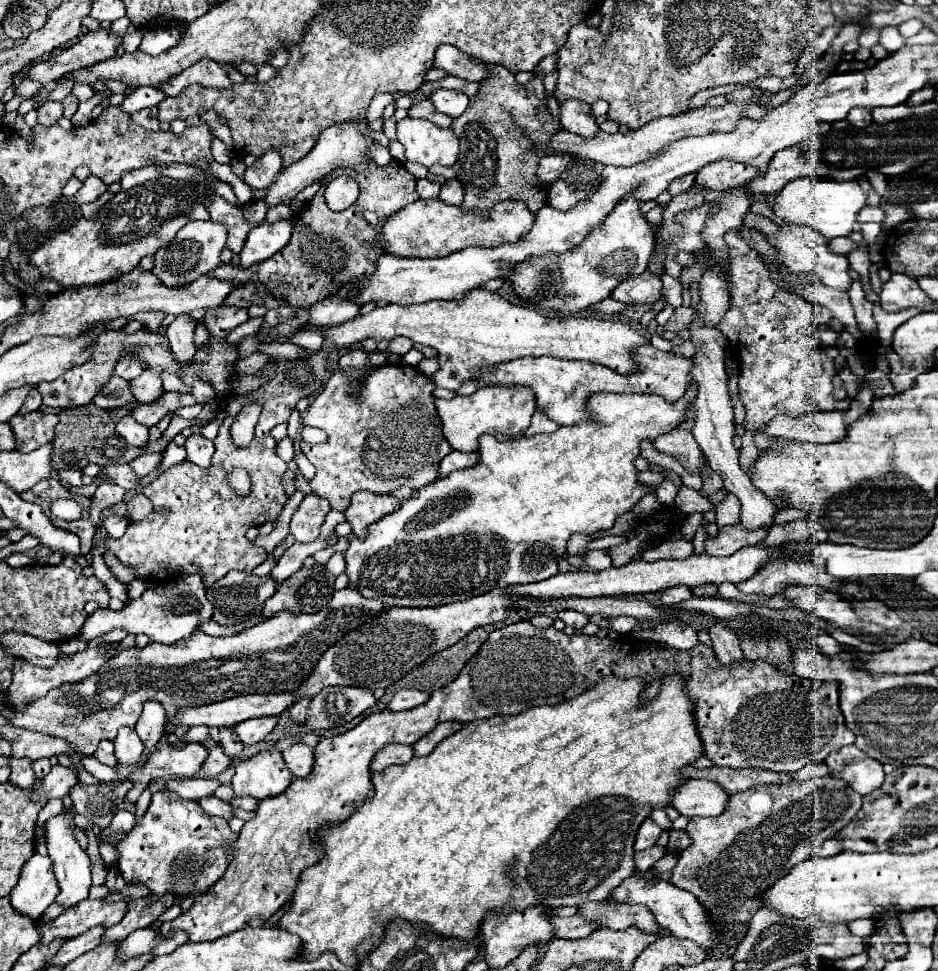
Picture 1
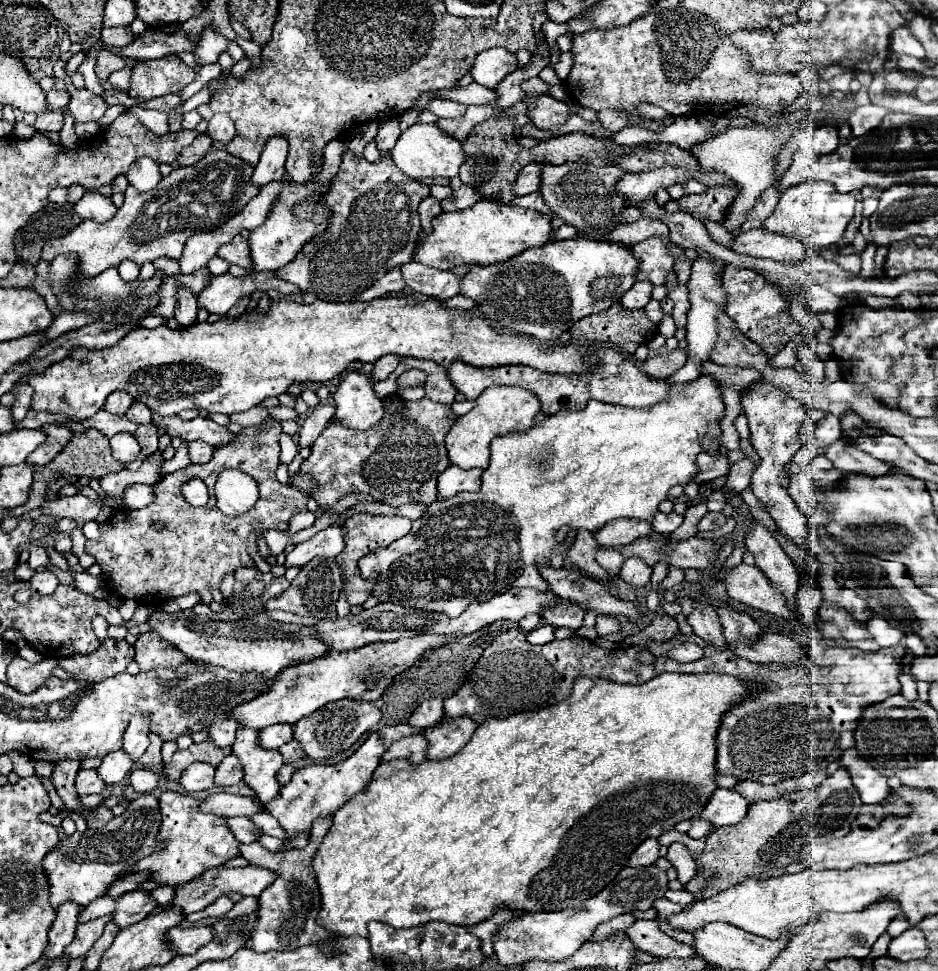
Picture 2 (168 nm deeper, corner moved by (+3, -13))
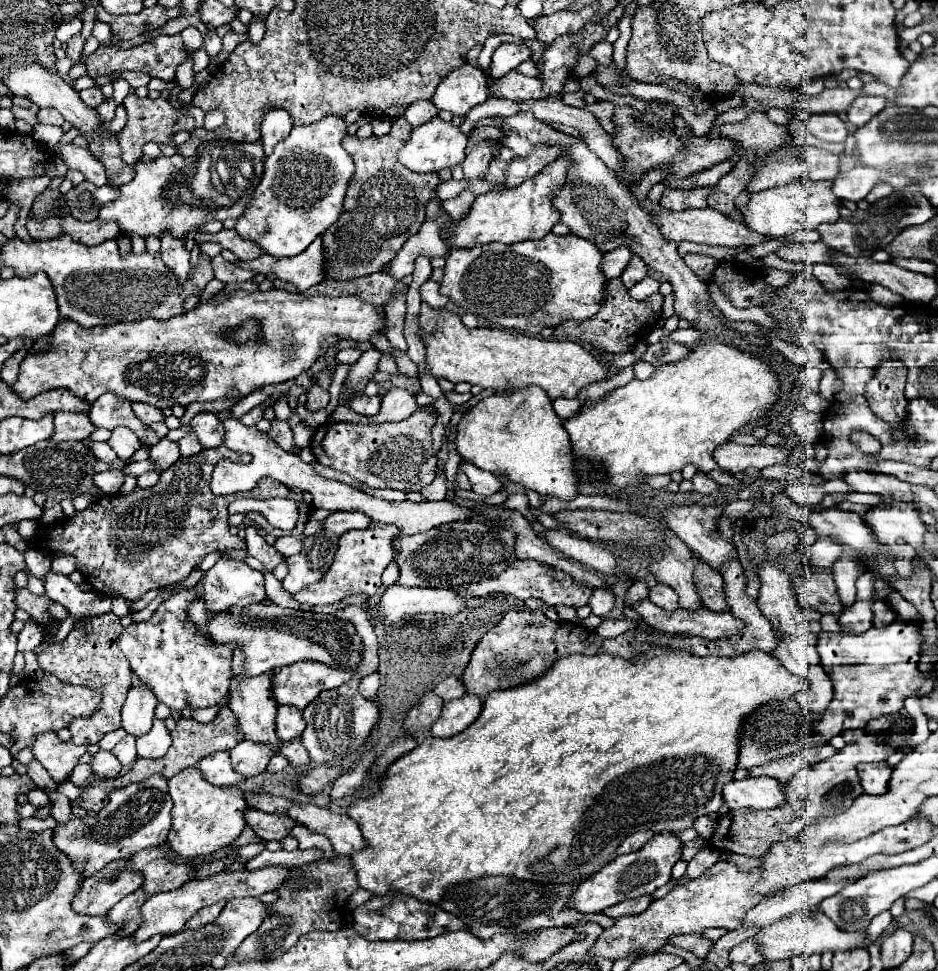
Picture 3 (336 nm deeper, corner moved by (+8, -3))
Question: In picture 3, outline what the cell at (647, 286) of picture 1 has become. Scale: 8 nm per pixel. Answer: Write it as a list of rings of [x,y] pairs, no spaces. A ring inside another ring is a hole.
[[[635,254],[635,258],[631,258],[627,270],[621,274],[621,280],[625,284],[625,288],[635,286],[639,280],[643,280],[647,276],[647,264]]]

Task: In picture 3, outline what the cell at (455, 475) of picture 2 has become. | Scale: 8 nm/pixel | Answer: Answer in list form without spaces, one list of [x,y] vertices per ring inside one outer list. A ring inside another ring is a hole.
[[[467,460],[459,462],[459,472],[463,472],[469,478],[473,492],[477,492],[481,496],[491,496],[491,494],[495,494],[495,492],[501,490],[501,480],[495,474],[485,472],[481,468],[475,468]]]

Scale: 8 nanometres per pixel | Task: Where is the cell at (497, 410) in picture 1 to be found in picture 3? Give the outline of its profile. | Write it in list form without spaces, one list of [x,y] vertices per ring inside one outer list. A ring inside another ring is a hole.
[[[535,384],[499,390],[487,398],[483,398],[481,402],[477,402],[475,406],[471,406],[457,424],[455,448],[463,460],[475,464],[477,468],[489,470],[493,474],[519,482],[521,486],[535,490],[537,494],[557,496],[561,500],[571,500],[577,496],[579,476],[575,474],[575,460],[571,458],[569,434],[563,430],[561,418],[553,412],[549,396]]]

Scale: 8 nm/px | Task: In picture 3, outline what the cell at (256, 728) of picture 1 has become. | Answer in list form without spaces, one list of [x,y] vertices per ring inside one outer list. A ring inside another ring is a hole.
[[[279,706],[275,716],[275,732],[279,740],[293,740],[301,736],[305,730],[305,722],[301,718],[301,712],[295,710],[295,706]]]

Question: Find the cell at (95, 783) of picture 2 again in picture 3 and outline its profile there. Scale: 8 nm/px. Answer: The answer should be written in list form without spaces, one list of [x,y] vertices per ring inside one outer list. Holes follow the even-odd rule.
[[[99,750],[91,758],[91,774],[93,776],[99,776],[99,778],[115,778],[115,776],[119,776],[121,768],[123,766],[115,760],[115,756],[111,752]]]

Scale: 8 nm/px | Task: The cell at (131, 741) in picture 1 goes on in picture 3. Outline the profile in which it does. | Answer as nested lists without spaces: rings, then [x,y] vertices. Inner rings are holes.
[[[133,686],[121,710],[121,728],[135,738],[147,734],[147,730],[151,730],[151,722],[155,716],[155,704],[157,698],[151,690]]]

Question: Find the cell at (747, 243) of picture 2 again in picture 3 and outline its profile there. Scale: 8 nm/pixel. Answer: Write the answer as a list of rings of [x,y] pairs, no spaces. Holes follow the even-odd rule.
[[[703,208],[703,210],[683,210],[683,212],[673,212],[673,210],[665,210],[665,214],[655,216],[655,224],[659,226],[661,234],[671,240],[671,242],[681,242],[681,240],[691,240],[691,242],[701,242],[701,244],[709,244],[709,246],[727,246],[727,248],[735,248],[735,246],[757,246],[761,242],[767,240],[767,236],[753,232],[751,228],[747,228],[741,220],[733,220],[723,216],[721,212],[713,210],[713,208]]]

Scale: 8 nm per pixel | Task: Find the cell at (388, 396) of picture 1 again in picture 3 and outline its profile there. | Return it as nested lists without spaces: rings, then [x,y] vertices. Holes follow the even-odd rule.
[[[429,406],[417,408],[403,422],[383,424],[351,424],[333,422],[315,430],[311,452],[315,460],[327,468],[347,472],[369,488],[393,488],[403,492],[419,492],[437,476],[437,457],[433,450],[431,428],[435,414]]]

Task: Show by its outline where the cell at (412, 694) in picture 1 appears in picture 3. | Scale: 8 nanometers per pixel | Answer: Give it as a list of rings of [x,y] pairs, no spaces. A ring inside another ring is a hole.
[[[445,678],[443,682],[439,682],[433,690],[443,702],[449,702],[449,700],[455,700],[455,698],[461,698],[465,696],[465,690],[461,686],[461,682],[457,678]]]

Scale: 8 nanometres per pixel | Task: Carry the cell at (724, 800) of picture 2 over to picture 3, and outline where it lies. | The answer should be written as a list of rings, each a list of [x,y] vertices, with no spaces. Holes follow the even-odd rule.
[[[745,778],[745,780],[731,780],[723,786],[723,802],[731,808],[775,808],[783,804],[783,784],[775,778]]]

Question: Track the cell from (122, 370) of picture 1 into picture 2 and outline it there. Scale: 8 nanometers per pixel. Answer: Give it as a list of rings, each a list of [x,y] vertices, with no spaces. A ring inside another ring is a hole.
[[[112,392],[106,399],[104,410],[114,416],[124,416],[126,410],[132,406],[132,398],[126,392]]]

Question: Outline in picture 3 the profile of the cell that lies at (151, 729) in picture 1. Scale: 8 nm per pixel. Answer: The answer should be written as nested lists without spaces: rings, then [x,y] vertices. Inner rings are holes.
[[[155,718],[153,728],[149,734],[137,738],[137,754],[141,758],[159,758],[165,756],[165,752],[171,746],[171,734],[163,720]]]

